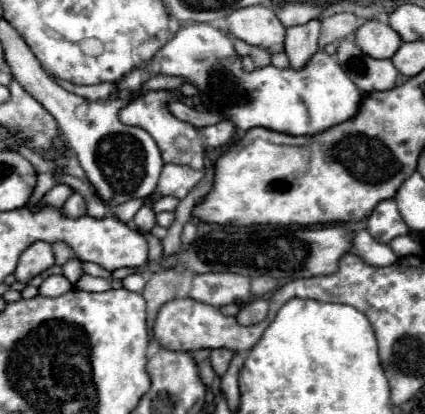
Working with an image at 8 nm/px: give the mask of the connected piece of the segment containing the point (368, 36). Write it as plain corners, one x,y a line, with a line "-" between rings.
369,20
357,30
355,42
371,58
393,58
401,46
401,36
383,20

